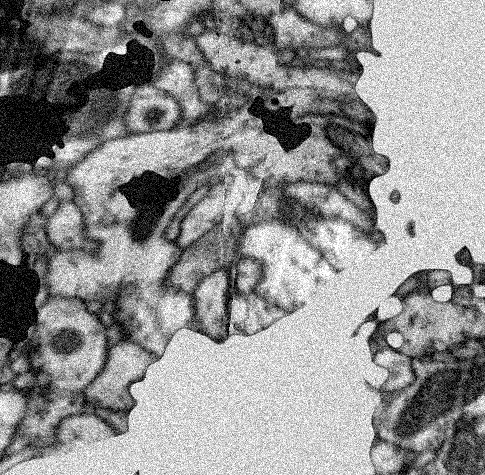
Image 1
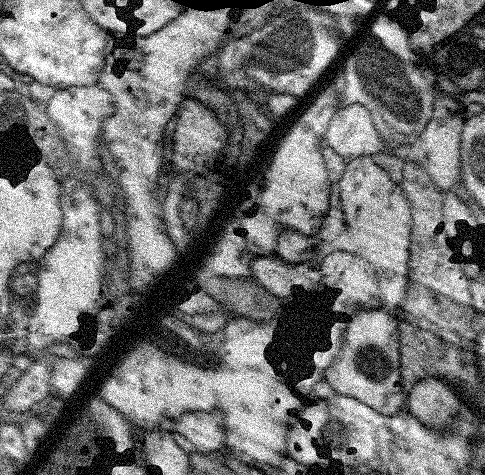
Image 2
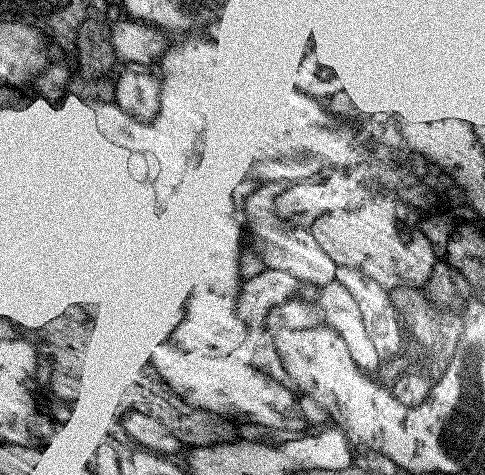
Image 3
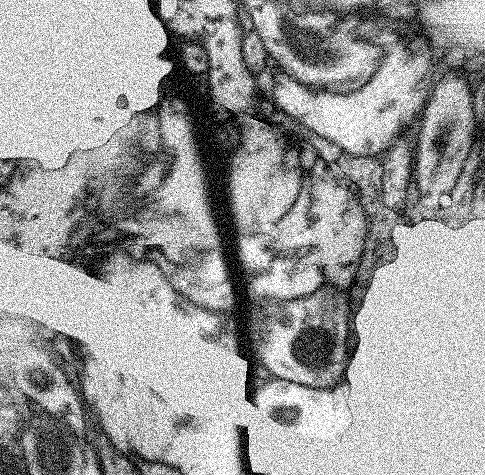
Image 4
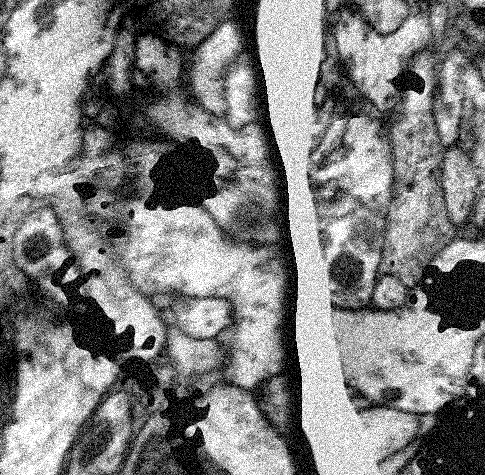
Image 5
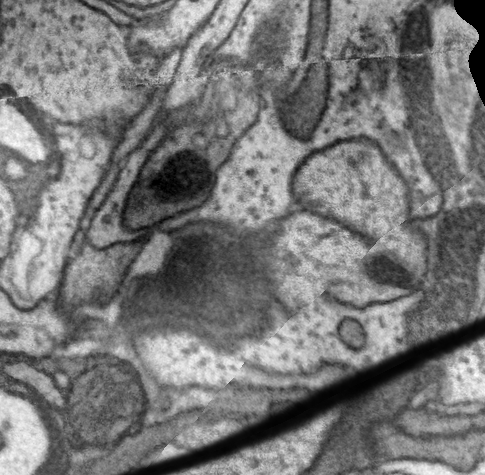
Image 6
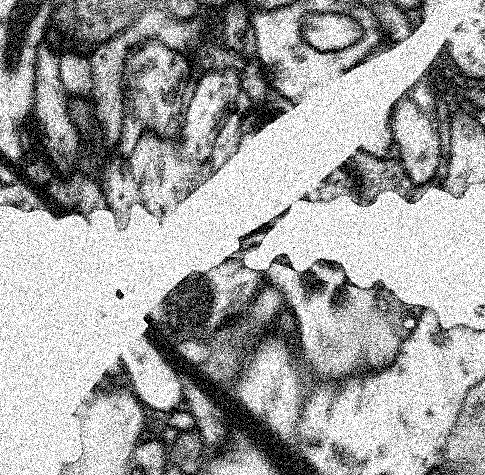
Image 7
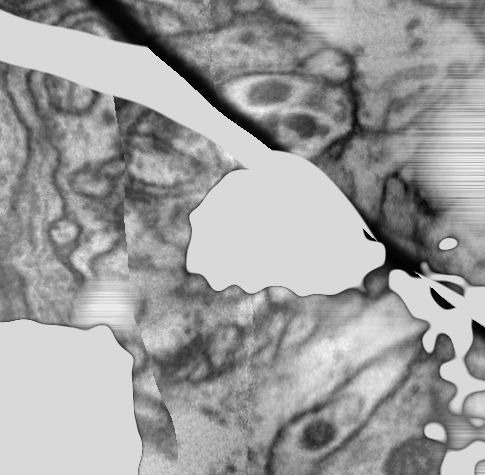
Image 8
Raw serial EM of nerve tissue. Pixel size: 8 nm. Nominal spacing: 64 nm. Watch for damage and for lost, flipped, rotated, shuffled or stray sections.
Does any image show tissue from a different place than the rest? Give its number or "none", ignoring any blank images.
6

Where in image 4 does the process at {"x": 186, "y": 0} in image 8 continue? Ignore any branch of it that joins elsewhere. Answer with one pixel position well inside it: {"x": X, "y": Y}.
{"x": 444, "y": 143}

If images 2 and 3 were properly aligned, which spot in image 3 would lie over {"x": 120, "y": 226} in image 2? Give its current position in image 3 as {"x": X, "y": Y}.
{"x": 446, "y": 185}

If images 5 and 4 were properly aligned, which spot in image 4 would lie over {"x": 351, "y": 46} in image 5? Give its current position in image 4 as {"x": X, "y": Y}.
{"x": 299, "y": 103}

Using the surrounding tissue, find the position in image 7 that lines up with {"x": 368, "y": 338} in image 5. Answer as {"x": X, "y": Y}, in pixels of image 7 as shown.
{"x": 367, "y": 424}

